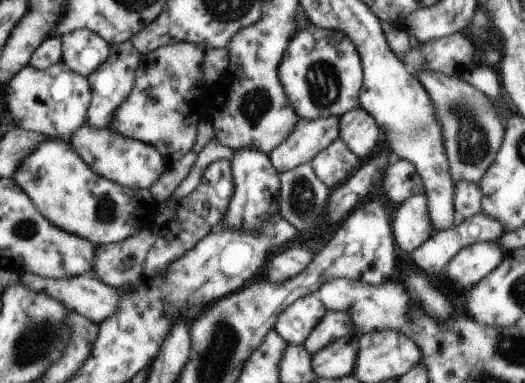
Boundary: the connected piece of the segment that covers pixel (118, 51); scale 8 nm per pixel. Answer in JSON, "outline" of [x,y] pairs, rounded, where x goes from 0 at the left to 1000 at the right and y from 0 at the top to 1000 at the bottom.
{"outline":[[[250,104],[217,117],[213,131],[211,154],[177,188],[173,198],[168,198],[168,211],[175,222],[175,269],[168,285],[166,324],[177,337],[208,337],[211,332],[229,274],[257,235],[259,188],[265,185],[267,167],[272,164],[272,144]]]}

